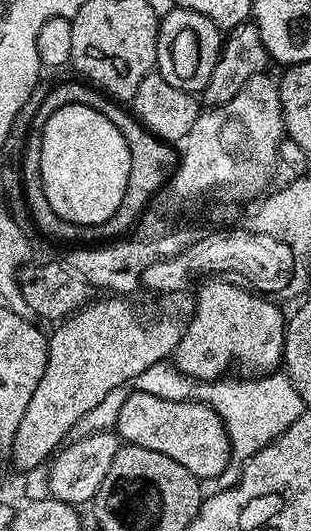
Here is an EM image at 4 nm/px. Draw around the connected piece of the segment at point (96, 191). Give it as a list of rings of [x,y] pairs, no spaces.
[[[69,105],[60,107],[44,123],[42,128],[42,146],[40,147],[40,175],[46,202],[60,215],[62,221],[70,221],[74,225],[89,227],[103,225],[120,207],[124,199],[124,191],[128,187],[128,171],[130,170],[130,152],[128,143],[100,111],[92,111],[87,105]]]

